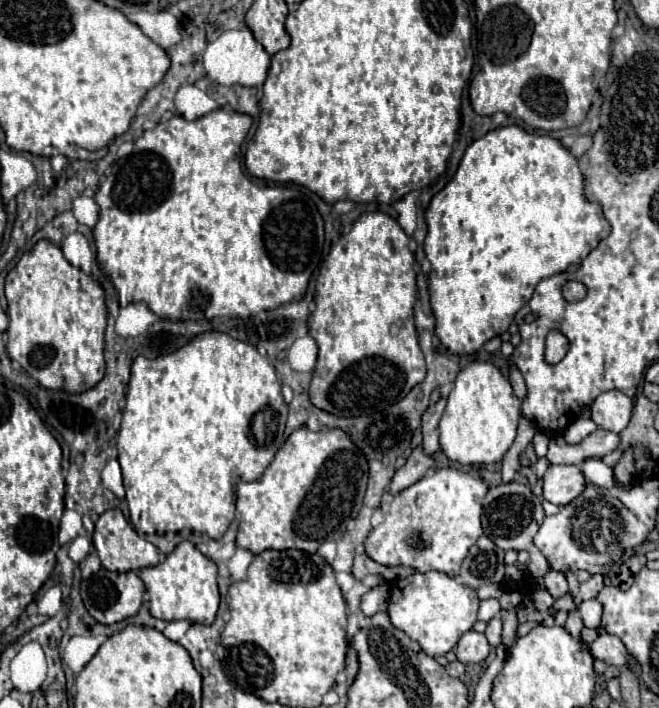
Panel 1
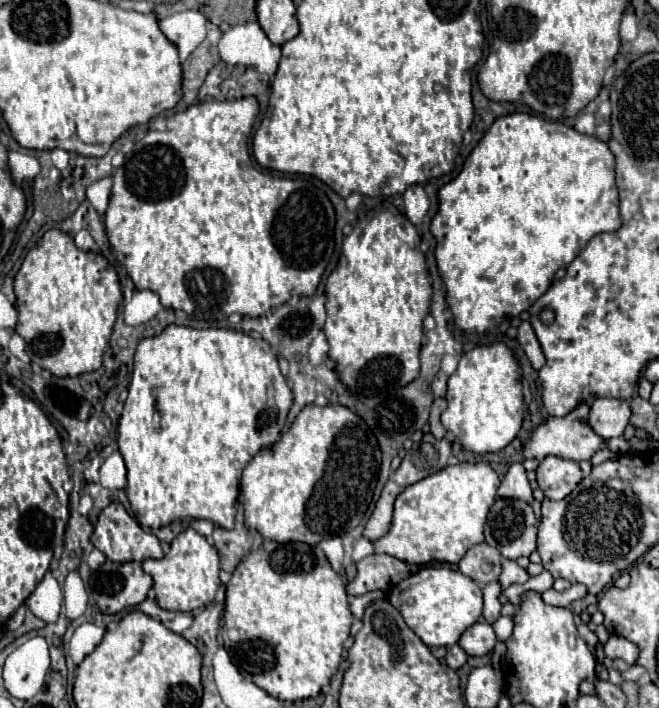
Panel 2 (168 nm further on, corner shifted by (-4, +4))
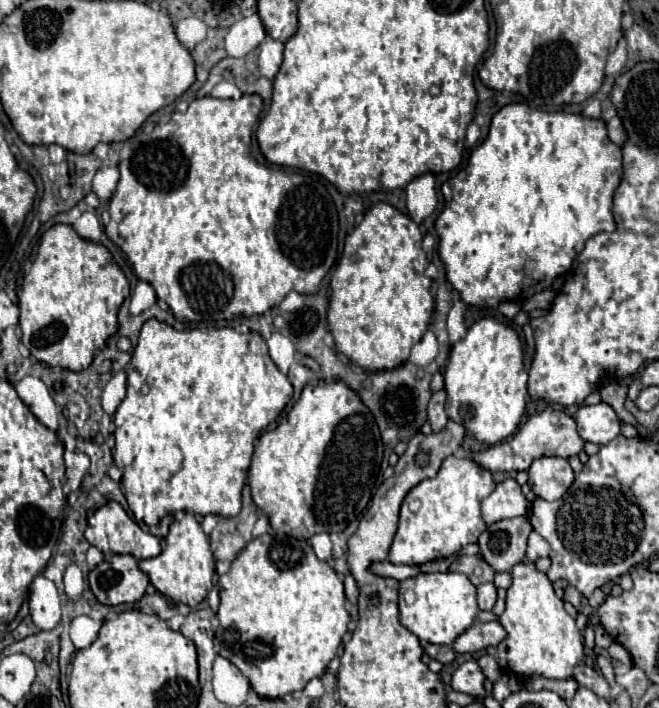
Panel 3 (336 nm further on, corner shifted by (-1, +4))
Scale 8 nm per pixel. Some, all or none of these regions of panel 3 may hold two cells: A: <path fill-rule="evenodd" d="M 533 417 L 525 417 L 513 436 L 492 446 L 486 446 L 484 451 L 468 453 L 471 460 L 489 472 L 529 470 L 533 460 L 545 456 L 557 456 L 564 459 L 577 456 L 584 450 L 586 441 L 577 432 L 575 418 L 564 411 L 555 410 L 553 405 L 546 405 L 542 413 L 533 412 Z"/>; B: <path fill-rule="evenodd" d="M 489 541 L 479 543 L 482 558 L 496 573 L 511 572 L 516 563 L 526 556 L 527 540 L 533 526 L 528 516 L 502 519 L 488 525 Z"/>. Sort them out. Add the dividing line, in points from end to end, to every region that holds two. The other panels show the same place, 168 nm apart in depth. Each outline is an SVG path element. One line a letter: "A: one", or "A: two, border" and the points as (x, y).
A: one
B: one

